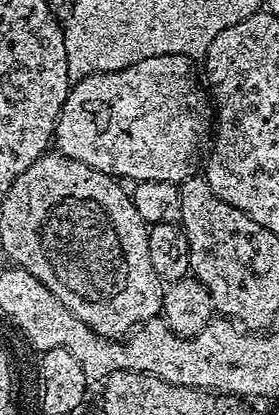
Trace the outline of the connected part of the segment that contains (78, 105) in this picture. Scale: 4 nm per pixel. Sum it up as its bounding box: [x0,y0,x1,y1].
[54,54,214,185]

